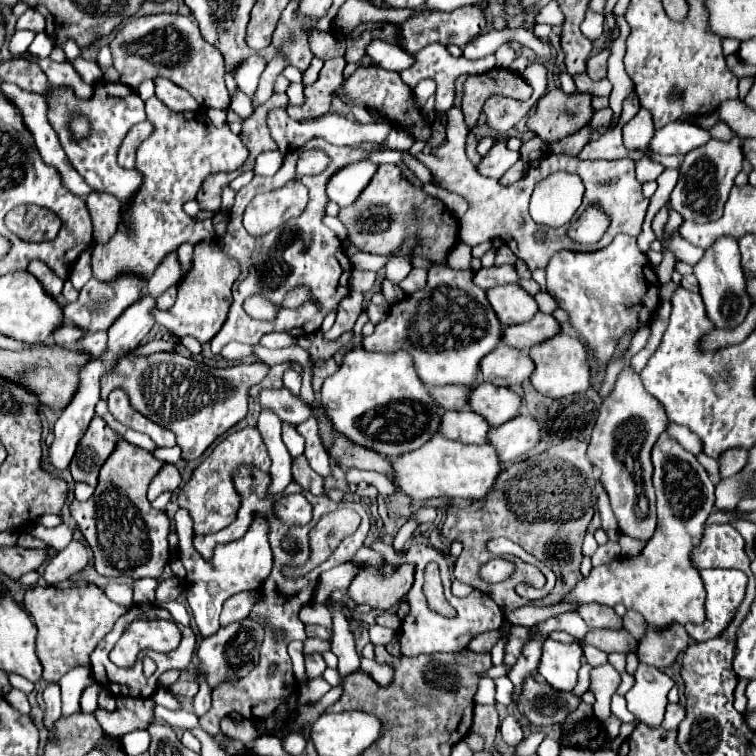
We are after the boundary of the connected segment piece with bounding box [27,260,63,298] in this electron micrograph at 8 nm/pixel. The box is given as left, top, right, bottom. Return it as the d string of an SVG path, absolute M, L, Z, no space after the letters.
M31 260L29 266L27 266L27 270L29 270L33 276L39 278L39 282L43 284L43 288L45 288L51 296L55 296L55 298L61 296L63 280L61 280L45 262L41 262L41 260Z

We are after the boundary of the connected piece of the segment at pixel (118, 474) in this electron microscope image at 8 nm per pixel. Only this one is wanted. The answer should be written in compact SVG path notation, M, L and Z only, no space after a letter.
M119 442L99 472L93 498L85 502L71 500L71 516L93 550L93 568L101 576L131 576L139 580L147 576L159 578L163 574L169 562L169 516L165 510L155 510L147 500L147 486L161 466L163 464L143 448Z

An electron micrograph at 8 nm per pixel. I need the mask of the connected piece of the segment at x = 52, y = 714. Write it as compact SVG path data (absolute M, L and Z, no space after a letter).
M47 684L43 690L43 700L45 700L45 726L49 730L49 740L53 742L53 724L55 720L61 716L61 692L59 692L59 684Z

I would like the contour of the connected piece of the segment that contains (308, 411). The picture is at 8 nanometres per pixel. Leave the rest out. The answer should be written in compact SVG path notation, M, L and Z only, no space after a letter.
M285 386L277 388L277 390L263 390L261 392L261 406L273 408L275 414L283 422L291 422L291 424L301 424L309 416L319 418L325 412L323 406L319 406L319 408L307 406L299 396L291 394Z

